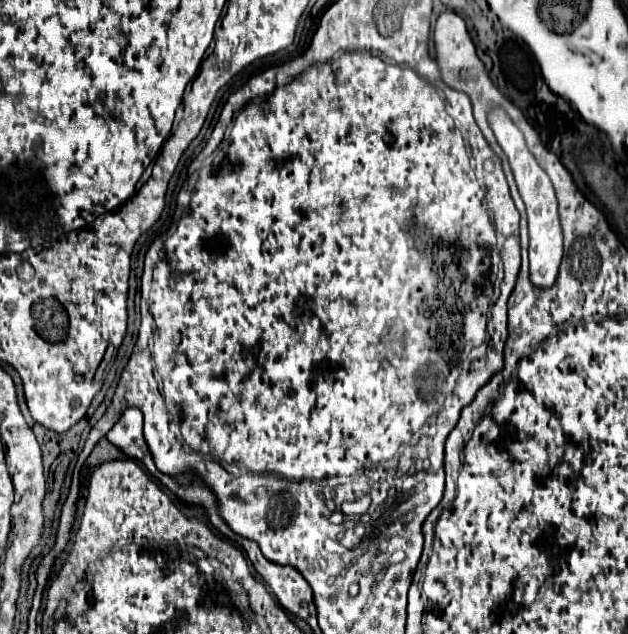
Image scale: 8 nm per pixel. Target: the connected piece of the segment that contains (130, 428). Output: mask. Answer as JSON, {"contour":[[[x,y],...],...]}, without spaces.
{"contour":[[[126,408],[114,428],[106,434],[106,438],[118,446],[126,456],[140,460],[142,454],[148,452],[144,434],[142,434],[142,412],[136,408]]]}

